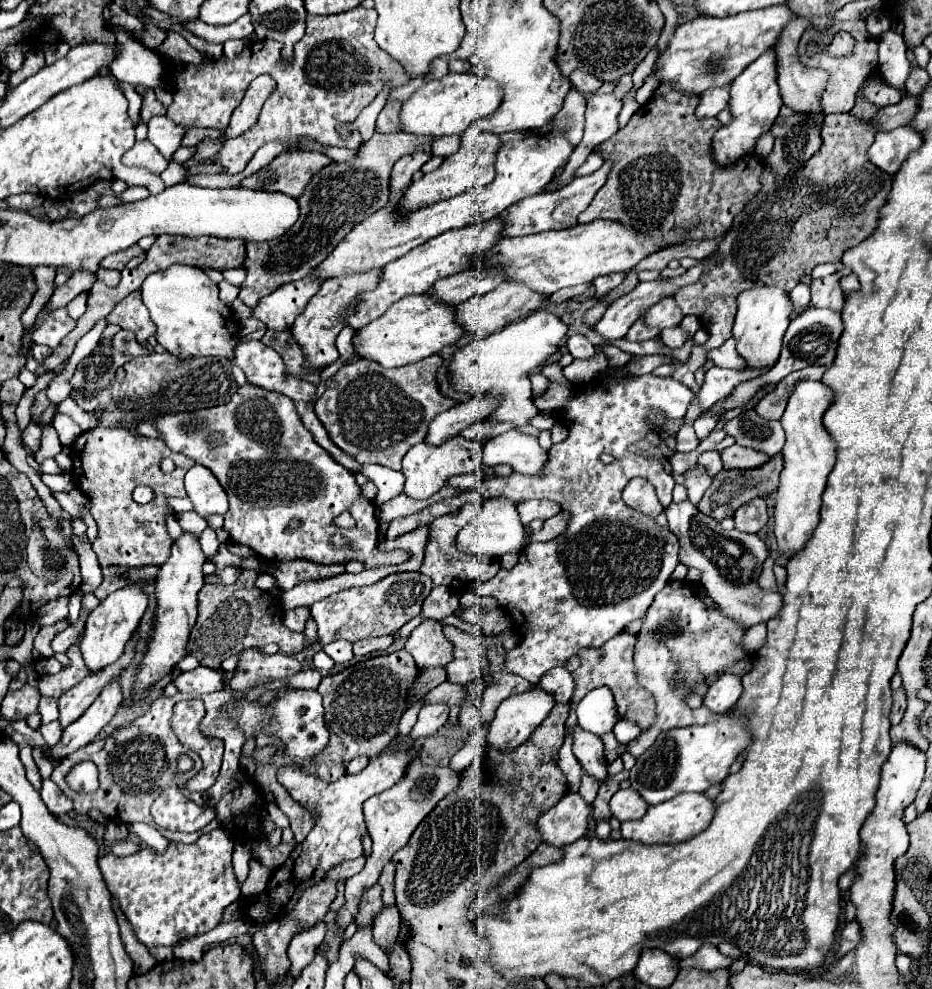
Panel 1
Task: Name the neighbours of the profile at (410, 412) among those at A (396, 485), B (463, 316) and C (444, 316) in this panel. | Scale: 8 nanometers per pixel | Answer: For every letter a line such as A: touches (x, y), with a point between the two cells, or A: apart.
A: touches (381, 465)
B: apart
C: touches (400, 365)

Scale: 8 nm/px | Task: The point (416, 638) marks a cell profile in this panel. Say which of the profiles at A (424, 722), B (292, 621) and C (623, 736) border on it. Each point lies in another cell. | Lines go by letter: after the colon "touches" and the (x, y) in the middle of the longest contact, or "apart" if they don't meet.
A: apart
B: apart
C: apart

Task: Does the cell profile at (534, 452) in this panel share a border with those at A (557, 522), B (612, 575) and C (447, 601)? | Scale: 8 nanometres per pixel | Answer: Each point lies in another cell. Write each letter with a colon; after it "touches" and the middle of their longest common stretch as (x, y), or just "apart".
A: apart
B: touches (540, 469)
C: apart

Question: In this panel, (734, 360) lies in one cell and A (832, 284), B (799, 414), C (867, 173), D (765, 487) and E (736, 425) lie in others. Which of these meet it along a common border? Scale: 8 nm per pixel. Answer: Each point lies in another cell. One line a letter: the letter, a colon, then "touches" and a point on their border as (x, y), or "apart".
A: apart
B: apart
C: touches (719, 345)
D: apart
E: apart

